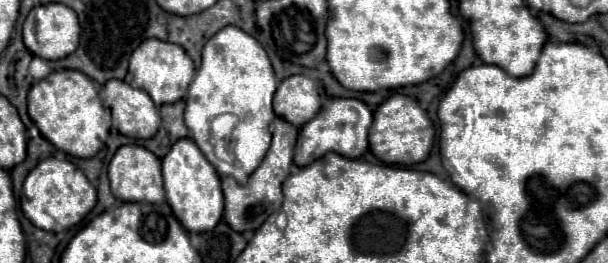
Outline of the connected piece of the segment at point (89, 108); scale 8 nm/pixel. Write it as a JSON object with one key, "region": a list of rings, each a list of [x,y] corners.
{"region":[[[78,70],[52,72],[48,78],[34,82],[28,92],[28,114],[38,126],[38,130],[42,132],[42,136],[50,140],[58,150],[64,150],[66,154],[76,156],[76,158],[92,158],[104,146],[108,138],[108,130],[110,130],[110,120],[104,110],[109,109],[100,102],[92,80],[84,72],[78,72]]]}

